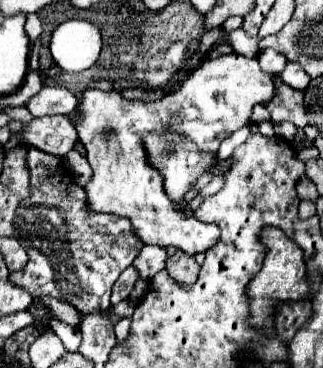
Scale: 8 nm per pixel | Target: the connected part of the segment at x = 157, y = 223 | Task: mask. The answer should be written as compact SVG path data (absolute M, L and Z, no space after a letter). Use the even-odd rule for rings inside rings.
M229 54L215 60L205 60L187 76L177 92L149 104L141 100L125 100L117 90L85 90L81 104L77 106L81 112L77 132L87 150L87 162L93 170L93 176L85 186L89 212L107 212L129 218L133 234L143 244L157 244L161 248L173 246L187 256L207 252L217 244L219 228L215 224L197 222L193 216L181 216L163 190L161 174L145 162L141 134L147 130L163 134L171 128L195 140L203 152L219 150L225 136L253 124L251 112L255 104L273 100L277 94L275 78L275 74L261 70L257 58ZM105 130L111 130L109 140L103 138Z

